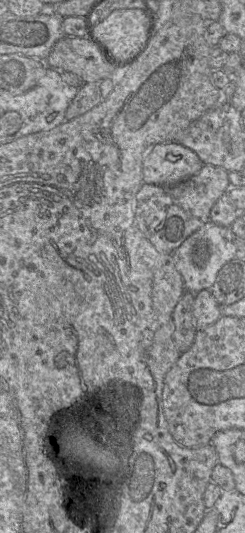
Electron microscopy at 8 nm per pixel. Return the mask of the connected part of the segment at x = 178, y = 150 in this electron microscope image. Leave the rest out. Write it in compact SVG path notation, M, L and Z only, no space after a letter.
M178 142L157 144L145 155L143 182L175 185L200 172L203 165L194 151Z

